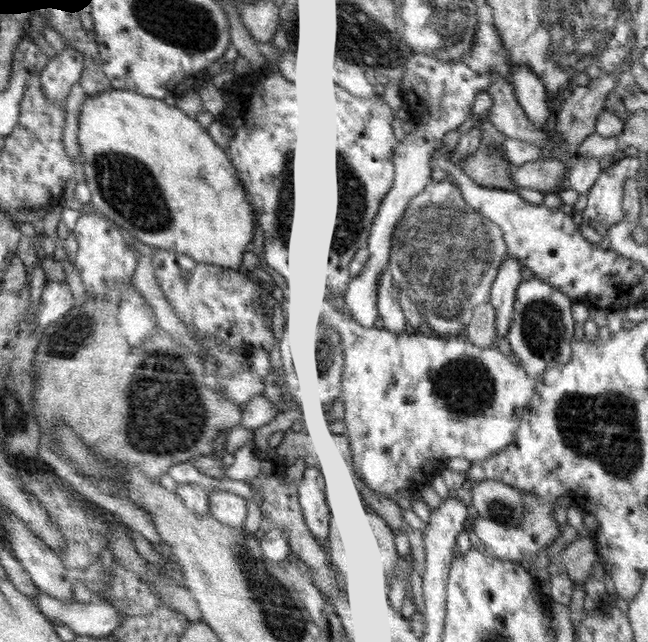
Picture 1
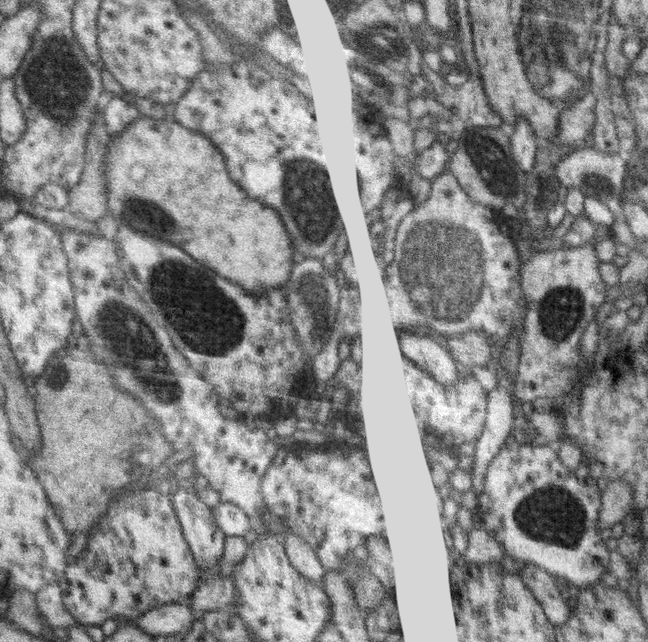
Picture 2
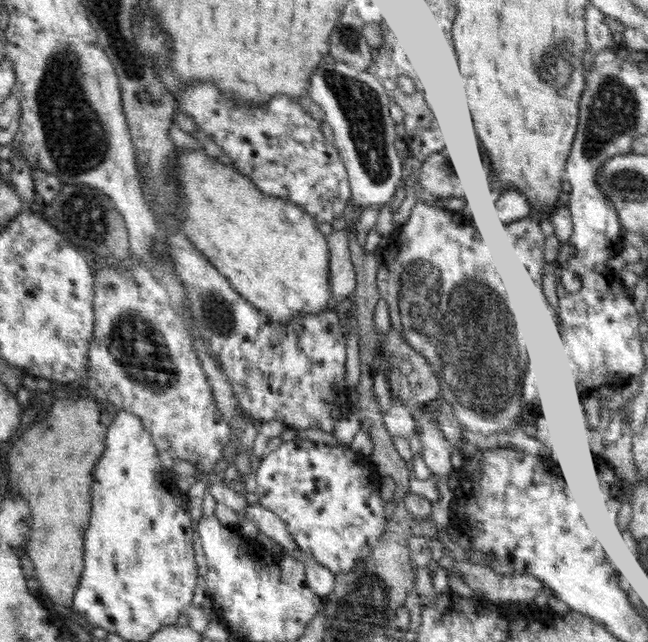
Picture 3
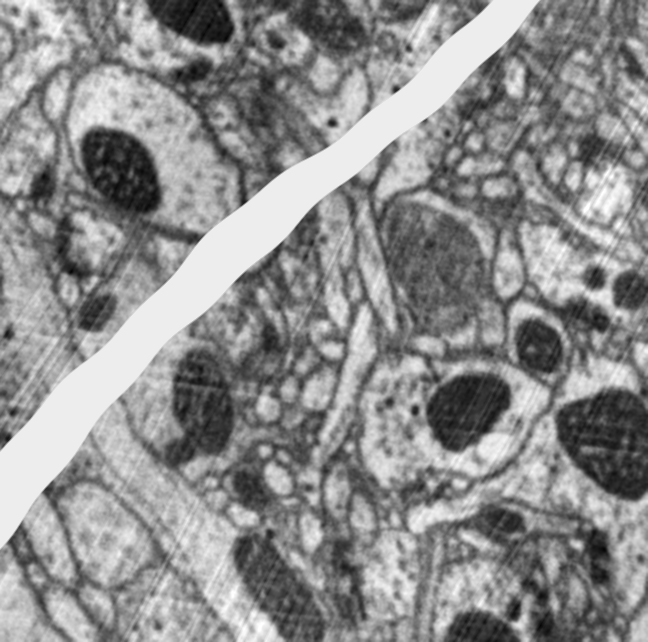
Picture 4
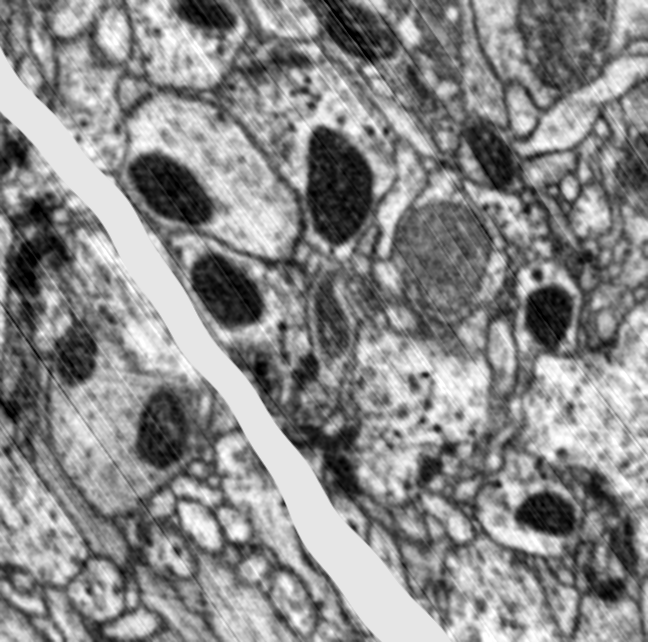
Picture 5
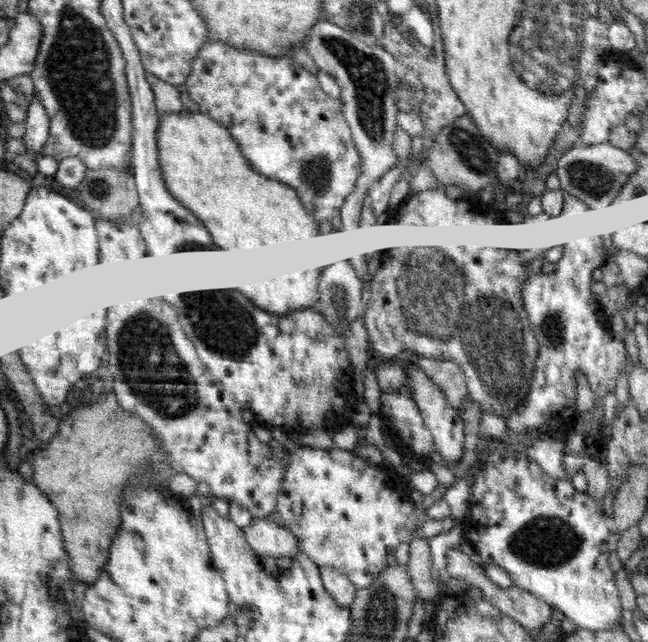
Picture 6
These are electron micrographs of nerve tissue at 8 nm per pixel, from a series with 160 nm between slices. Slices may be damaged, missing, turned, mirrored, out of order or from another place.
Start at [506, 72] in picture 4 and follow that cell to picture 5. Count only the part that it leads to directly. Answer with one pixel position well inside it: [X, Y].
[523, 115]

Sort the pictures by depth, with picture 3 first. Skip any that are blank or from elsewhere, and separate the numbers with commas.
3, 6, 2, 5, 1, 4

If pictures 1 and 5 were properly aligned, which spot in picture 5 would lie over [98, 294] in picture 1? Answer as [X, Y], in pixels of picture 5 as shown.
[102, 303]

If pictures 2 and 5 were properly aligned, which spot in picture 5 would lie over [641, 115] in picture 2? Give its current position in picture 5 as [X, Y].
[642, 110]

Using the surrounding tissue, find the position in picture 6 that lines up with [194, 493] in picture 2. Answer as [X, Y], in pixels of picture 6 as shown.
[221, 511]

